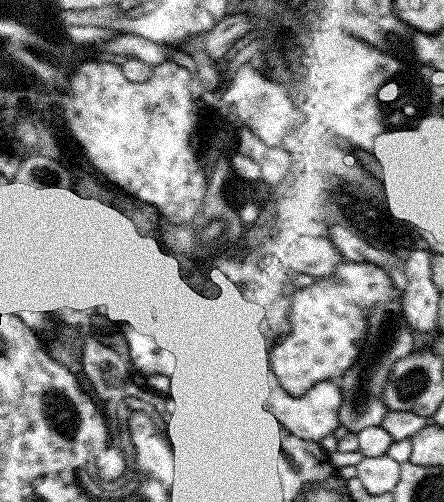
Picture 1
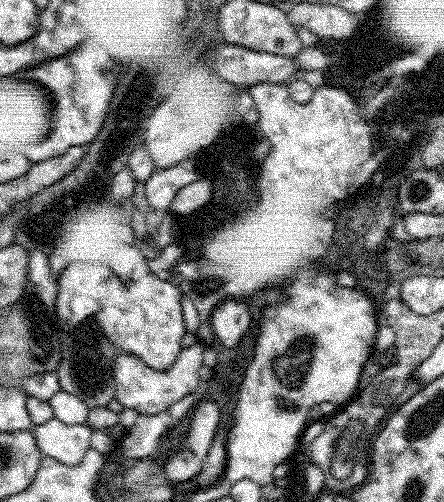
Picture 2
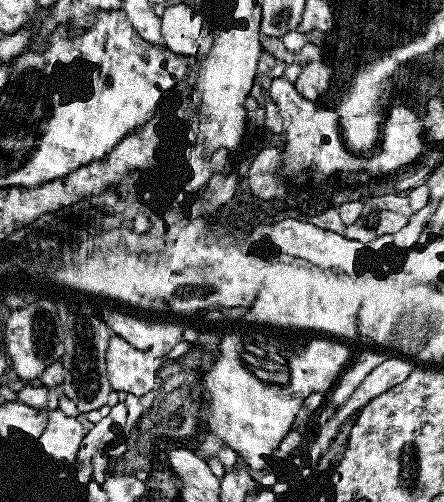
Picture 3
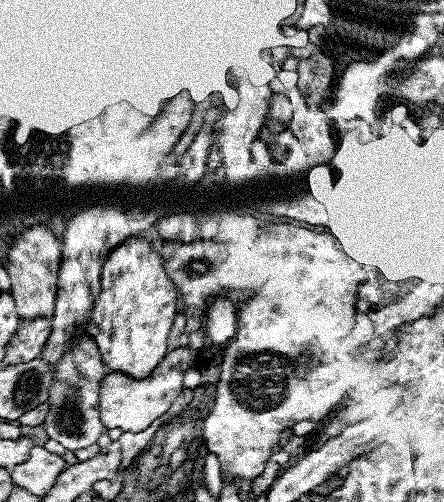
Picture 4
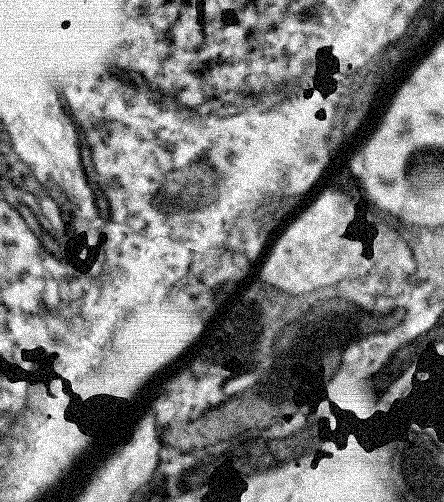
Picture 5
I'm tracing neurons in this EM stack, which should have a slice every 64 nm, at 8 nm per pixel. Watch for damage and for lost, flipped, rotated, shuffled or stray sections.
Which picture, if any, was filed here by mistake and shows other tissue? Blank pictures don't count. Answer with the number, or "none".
5

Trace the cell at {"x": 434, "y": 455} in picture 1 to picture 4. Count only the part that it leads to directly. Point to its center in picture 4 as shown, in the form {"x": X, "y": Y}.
{"x": 6, "y": 454}

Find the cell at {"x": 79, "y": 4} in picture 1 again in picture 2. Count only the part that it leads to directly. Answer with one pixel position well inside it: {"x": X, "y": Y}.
{"x": 323, "y": 21}

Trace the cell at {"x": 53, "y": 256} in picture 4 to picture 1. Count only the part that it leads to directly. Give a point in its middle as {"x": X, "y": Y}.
{"x": 420, "y": 300}

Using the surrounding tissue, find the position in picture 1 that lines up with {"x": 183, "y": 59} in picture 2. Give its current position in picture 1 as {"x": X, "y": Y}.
{"x": 253, "y": 34}

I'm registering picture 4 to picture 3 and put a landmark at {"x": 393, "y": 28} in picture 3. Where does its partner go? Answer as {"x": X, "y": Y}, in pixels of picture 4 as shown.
{"x": 382, "y": 33}

